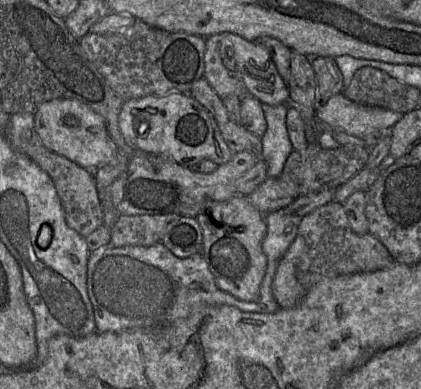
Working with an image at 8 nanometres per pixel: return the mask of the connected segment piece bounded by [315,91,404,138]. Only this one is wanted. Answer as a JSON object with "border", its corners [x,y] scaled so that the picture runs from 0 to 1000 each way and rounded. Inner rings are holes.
{"border":[[[812,234],[784,249],[751,285],[753,314],[770,314],[798,337],[862,355],[898,334],[929,334],[957,301],[945,285],[838,262]]]}

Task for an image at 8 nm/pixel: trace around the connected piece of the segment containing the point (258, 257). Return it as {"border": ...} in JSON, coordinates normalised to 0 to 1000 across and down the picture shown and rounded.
{"border":[[[558,501],[534,517],[492,519],[466,558],[482,612],[482,661],[515,738],[577,774],[606,771],[634,686],[622,622],[634,599],[627,550],[582,501]]]}

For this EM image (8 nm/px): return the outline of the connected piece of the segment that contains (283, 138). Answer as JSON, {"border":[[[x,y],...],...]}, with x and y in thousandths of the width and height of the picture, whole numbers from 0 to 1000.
{"border":[[[620,265],[620,278],[634,329],[618,355],[622,380],[613,411],[622,409],[632,419],[637,455],[656,458],[667,447],[696,386],[679,326],[684,270],[665,265],[646,272]]]}

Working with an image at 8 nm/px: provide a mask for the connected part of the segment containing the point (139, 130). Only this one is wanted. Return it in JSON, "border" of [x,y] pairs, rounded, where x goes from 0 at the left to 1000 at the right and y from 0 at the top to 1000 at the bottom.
{"border":[[[406,237],[295,260],[280,319],[297,365],[321,388],[380,398],[442,429],[482,411],[523,427],[553,396],[506,296],[449,242]]]}

